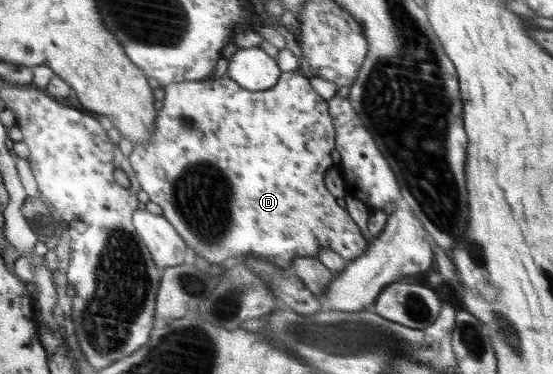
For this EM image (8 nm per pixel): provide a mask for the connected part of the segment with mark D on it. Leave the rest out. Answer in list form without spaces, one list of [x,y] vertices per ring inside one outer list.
[[[295,70],[283,71],[278,82],[271,89],[263,91],[249,91],[242,88],[227,75],[219,79],[169,84],[163,89],[165,91],[163,108],[156,113],[151,138],[147,140],[147,144],[137,144],[128,159],[141,189],[147,193],[153,203],[162,207],[162,216],[184,239],[189,247],[190,257],[203,257],[207,263],[221,263],[223,259],[229,259],[235,255],[239,259],[242,259],[241,255],[245,255],[245,259],[247,259],[247,255],[253,255],[253,257],[261,255],[261,258],[273,261],[279,267],[290,270],[293,260],[299,257],[317,258],[319,249],[331,249],[348,262],[363,256],[369,247],[367,239],[361,234],[361,230],[349,216],[347,209],[341,208],[337,204],[336,197],[333,197],[324,185],[323,175],[329,168],[335,166],[331,160],[331,151],[335,149],[335,129],[328,111],[328,101],[313,90],[308,77],[297,74]]]

